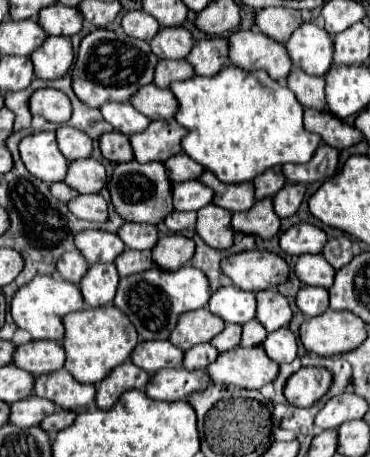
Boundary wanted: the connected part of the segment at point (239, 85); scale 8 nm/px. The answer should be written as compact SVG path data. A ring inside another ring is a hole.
M235 65L223 67L219 75L213 77L191 77L187 81L171 83L171 91L179 103L175 121L187 129L187 135L181 141L181 149L195 159L199 165L215 173L223 183L243 183L253 181L255 175L283 165L283 163L307 163L315 149L321 145L319 135L309 133L303 127L303 107L295 99L293 91L287 85L271 81L263 73L249 73Z

